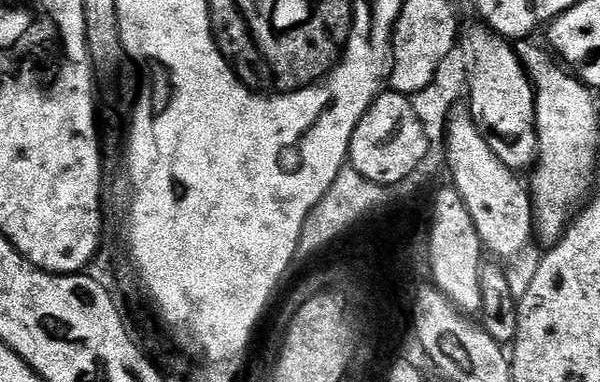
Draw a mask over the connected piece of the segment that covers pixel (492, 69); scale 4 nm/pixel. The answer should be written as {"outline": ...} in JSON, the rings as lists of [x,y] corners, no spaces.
{"outline":[[[483,23],[476,25],[463,26],[459,34],[458,45],[466,55],[468,71],[468,88],[466,92],[466,101],[470,106],[470,112],[482,139],[494,151],[506,167],[513,171],[527,170],[536,160],[538,146],[536,144],[536,90],[524,68],[520,63],[519,52],[505,38],[500,37],[494,30]]]}

